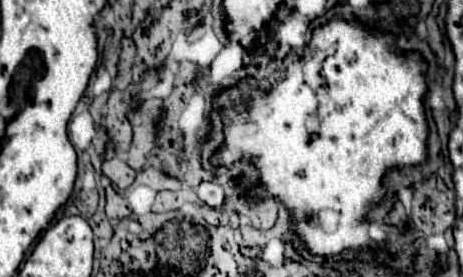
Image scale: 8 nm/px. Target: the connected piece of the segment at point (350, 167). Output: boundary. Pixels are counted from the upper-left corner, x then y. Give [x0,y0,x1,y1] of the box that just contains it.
[218,19,428,255]

